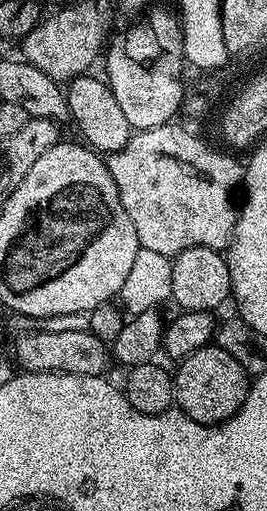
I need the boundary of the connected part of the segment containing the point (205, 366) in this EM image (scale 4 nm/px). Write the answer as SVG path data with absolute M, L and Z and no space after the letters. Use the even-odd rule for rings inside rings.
M212 343L201 347L176 365L179 366L173 369L175 405L180 413L189 415L189 419L202 425L219 425L239 412L245 403L247 392L251 389L249 374L221 346Z

